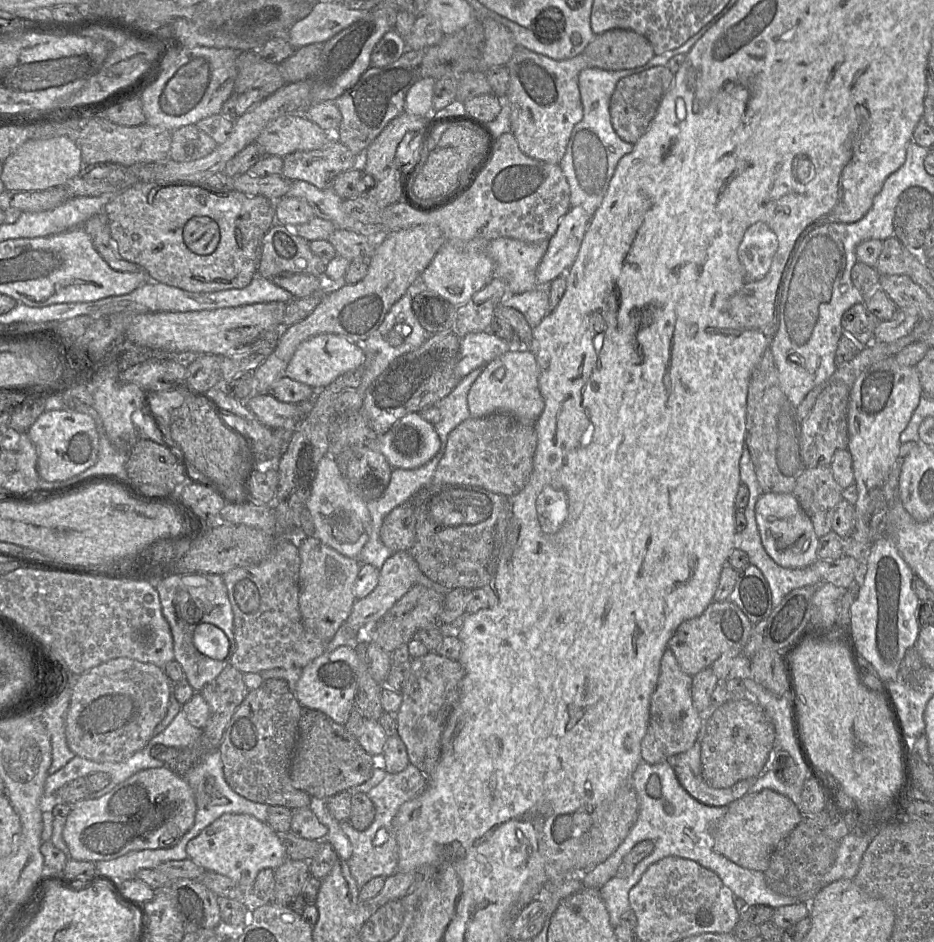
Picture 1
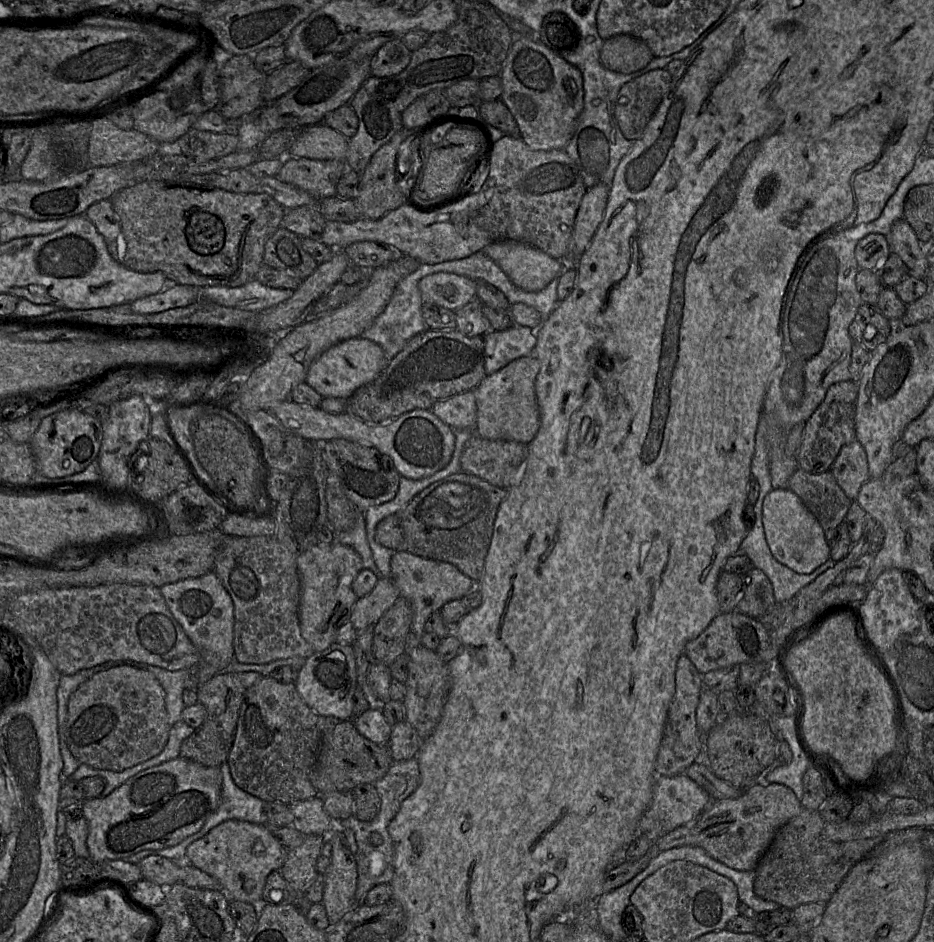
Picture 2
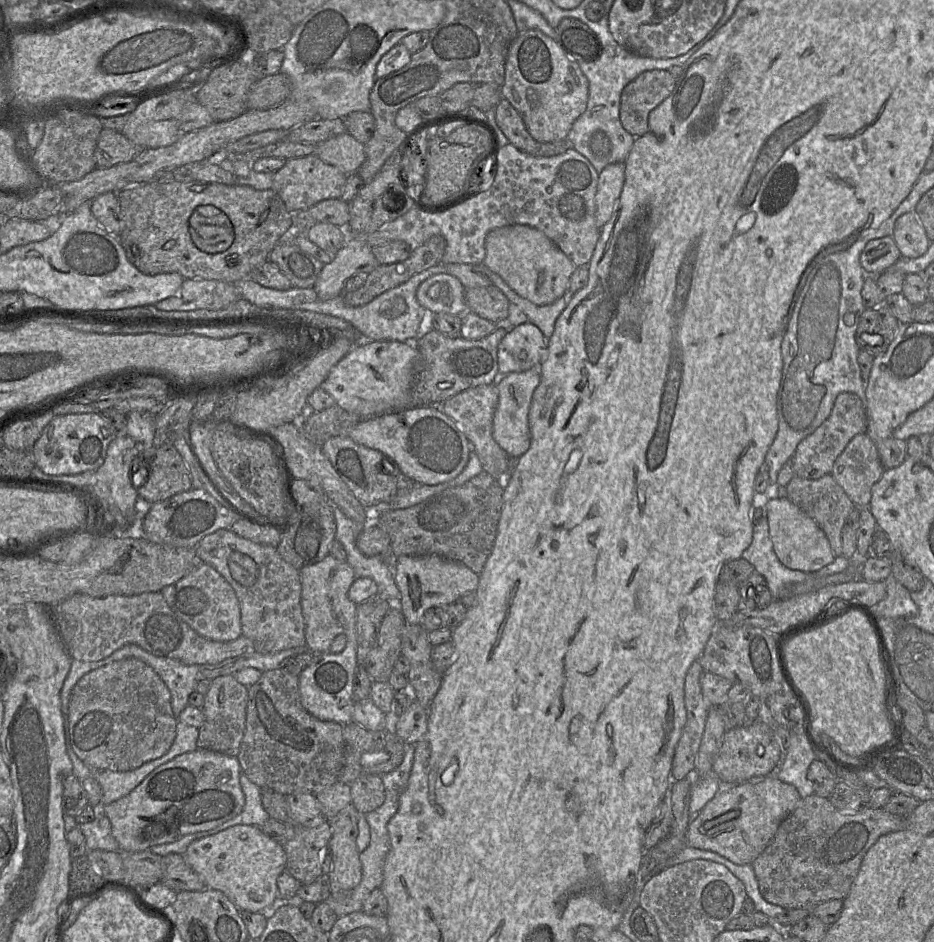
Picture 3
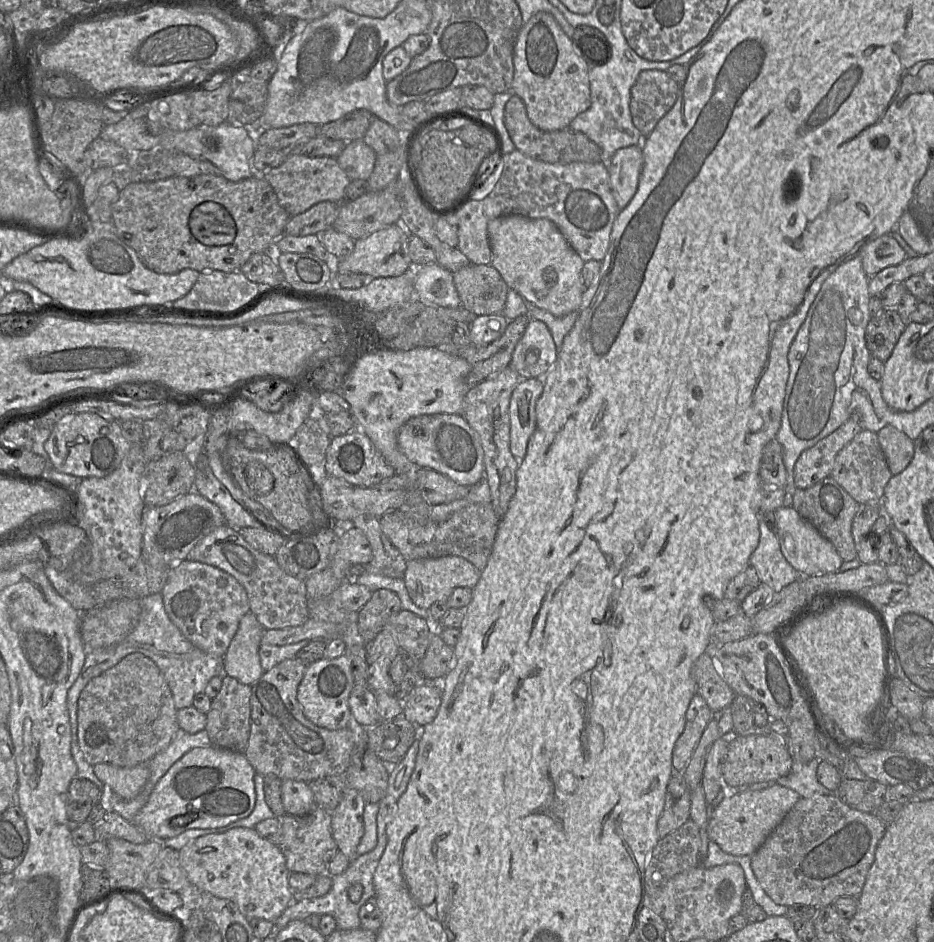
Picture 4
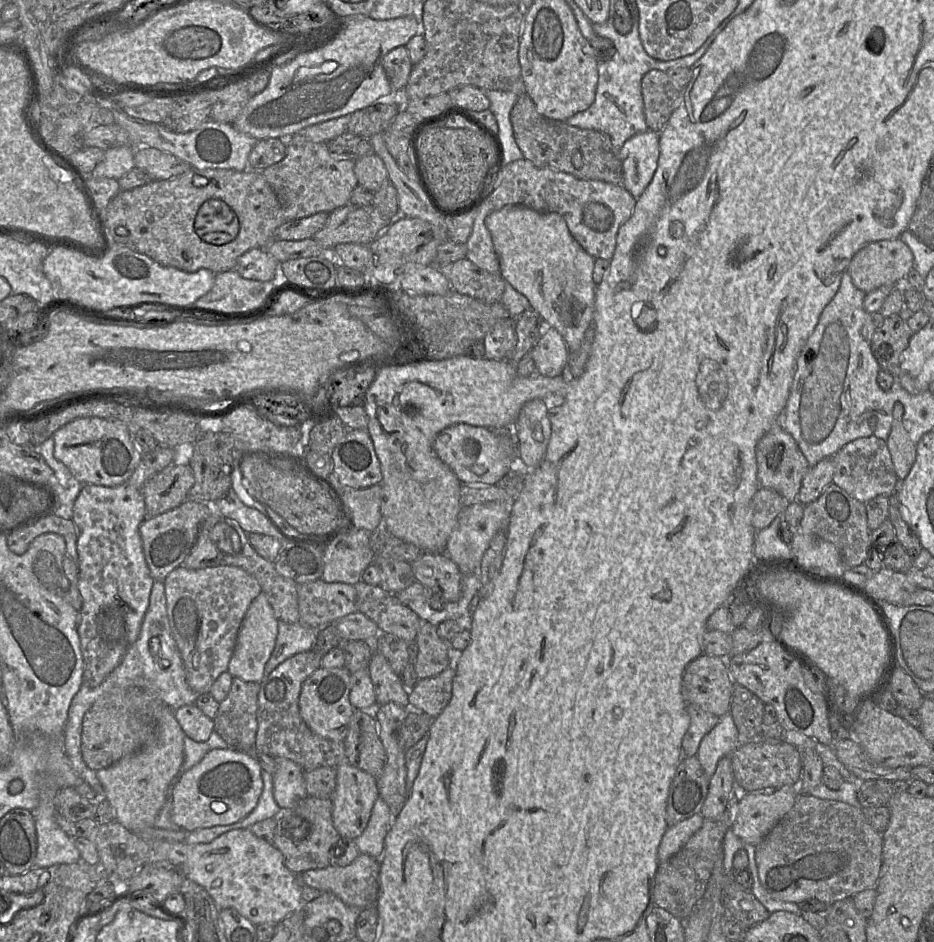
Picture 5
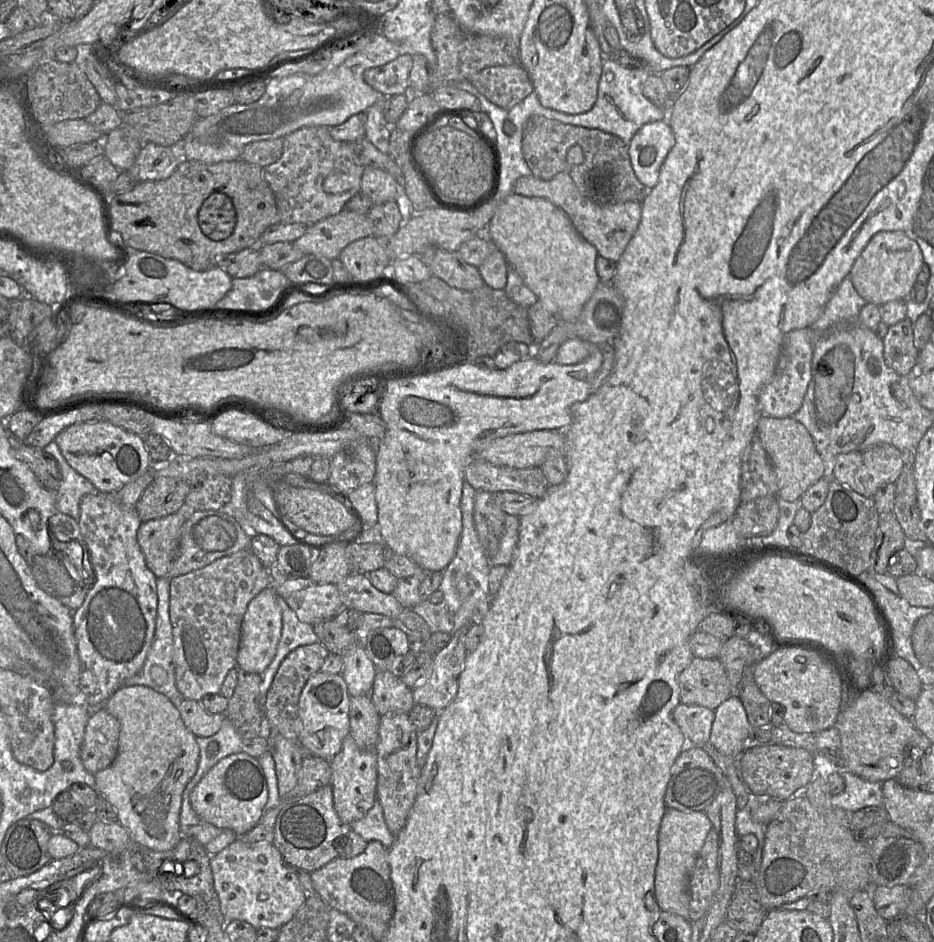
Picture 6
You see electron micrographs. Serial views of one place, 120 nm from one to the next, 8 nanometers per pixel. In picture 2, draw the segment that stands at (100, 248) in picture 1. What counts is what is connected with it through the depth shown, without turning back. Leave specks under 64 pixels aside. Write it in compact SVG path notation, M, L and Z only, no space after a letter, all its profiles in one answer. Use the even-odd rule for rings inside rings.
M104 199L92 204L85 216L94 224L103 236L108 252L117 262L123 264L124 245L119 217L113 210L110 199Z

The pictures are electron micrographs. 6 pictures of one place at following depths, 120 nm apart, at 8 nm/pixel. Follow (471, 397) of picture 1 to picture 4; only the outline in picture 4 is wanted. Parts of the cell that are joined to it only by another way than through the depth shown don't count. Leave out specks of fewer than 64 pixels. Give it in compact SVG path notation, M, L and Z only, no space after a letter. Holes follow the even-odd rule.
M540 378L521 379L514 388L509 404L510 450L522 461L531 435L536 428L536 402L543 391Z

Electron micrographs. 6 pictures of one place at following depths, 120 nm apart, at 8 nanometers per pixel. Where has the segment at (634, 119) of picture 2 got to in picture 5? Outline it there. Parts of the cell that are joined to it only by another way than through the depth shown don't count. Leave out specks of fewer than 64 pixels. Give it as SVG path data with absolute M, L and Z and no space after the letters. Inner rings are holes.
M651 70L642 78L641 93L647 127L660 133L678 105L680 89L665 71Z

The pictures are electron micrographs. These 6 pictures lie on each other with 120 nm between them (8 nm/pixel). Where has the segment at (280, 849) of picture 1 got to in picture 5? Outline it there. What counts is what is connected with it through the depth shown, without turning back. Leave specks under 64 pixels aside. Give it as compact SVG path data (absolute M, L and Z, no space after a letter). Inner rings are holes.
M241 828L226 832L212 842L204 844L188 844L185 842L148 842L154 856L160 861L168 861L183 874L202 886L213 899L218 909L233 908L252 924L263 923L277 925L286 917L300 909L303 904L301 887L297 877L284 864L282 853L273 845L255 836L250 828Z

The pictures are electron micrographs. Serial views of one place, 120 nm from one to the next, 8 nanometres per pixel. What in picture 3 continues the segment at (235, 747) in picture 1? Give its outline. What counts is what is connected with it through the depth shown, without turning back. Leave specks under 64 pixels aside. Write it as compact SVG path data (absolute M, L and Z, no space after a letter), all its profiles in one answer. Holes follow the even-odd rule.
M281 668L262 672L259 680L248 687L245 732L236 756L242 774L261 790L289 796L308 792L318 794L338 781L345 762L343 725L322 721L305 710L299 693L299 676L292 675Z

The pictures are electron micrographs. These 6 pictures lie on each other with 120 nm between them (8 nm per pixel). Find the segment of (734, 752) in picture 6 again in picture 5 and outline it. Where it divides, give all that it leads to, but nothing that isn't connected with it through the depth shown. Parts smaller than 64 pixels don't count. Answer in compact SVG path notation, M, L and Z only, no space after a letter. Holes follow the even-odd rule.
M730 713L719 718L718 724L702 739L696 754L706 776L710 779L719 760L740 745L739 733Z

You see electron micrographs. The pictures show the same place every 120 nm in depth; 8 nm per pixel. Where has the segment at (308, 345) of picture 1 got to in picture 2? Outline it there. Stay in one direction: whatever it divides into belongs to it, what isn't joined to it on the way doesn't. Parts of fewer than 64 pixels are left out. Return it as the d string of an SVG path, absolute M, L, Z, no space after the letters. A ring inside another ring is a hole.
M362 337L350 338L331 346L312 363L305 383L323 398L349 399L359 387L372 382L387 365L380 345Z

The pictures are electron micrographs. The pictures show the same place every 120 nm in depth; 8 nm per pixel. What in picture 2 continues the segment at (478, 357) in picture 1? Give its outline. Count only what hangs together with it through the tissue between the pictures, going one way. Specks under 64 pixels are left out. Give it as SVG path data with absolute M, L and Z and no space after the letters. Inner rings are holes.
M514 324L506 330L490 330L483 336L486 375L517 358L533 354L537 343L536 330Z

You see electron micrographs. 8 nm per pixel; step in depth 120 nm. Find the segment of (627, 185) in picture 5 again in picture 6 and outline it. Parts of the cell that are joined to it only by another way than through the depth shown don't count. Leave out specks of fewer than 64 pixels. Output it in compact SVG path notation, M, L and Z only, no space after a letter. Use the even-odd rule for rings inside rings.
M665 120L645 124L628 143L631 166L646 189L656 186L661 166L674 143L673 131Z

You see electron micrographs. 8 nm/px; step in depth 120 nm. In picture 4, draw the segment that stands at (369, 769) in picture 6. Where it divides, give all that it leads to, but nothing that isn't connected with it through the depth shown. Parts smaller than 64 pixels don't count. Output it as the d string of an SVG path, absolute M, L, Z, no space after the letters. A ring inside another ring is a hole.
M346 787L342 800L331 814L331 833L336 842L337 851L343 853L350 862L358 856L357 846L364 834L363 810L365 805L366 802L356 790Z

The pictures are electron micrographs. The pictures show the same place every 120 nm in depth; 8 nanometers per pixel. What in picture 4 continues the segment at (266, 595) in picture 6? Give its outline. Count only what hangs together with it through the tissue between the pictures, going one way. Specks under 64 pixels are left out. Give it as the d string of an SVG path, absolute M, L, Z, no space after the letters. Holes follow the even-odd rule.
M249 611L242 617L223 657L223 675L249 686L260 679L264 670L260 663L259 648L264 631L252 612Z

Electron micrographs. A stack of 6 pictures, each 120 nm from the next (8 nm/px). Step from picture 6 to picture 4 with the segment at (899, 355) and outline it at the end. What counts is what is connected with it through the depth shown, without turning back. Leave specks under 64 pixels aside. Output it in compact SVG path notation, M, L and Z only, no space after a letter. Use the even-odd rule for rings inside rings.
M895 309L882 310L871 317L865 332L865 341L872 357L885 362L905 330L906 324Z

